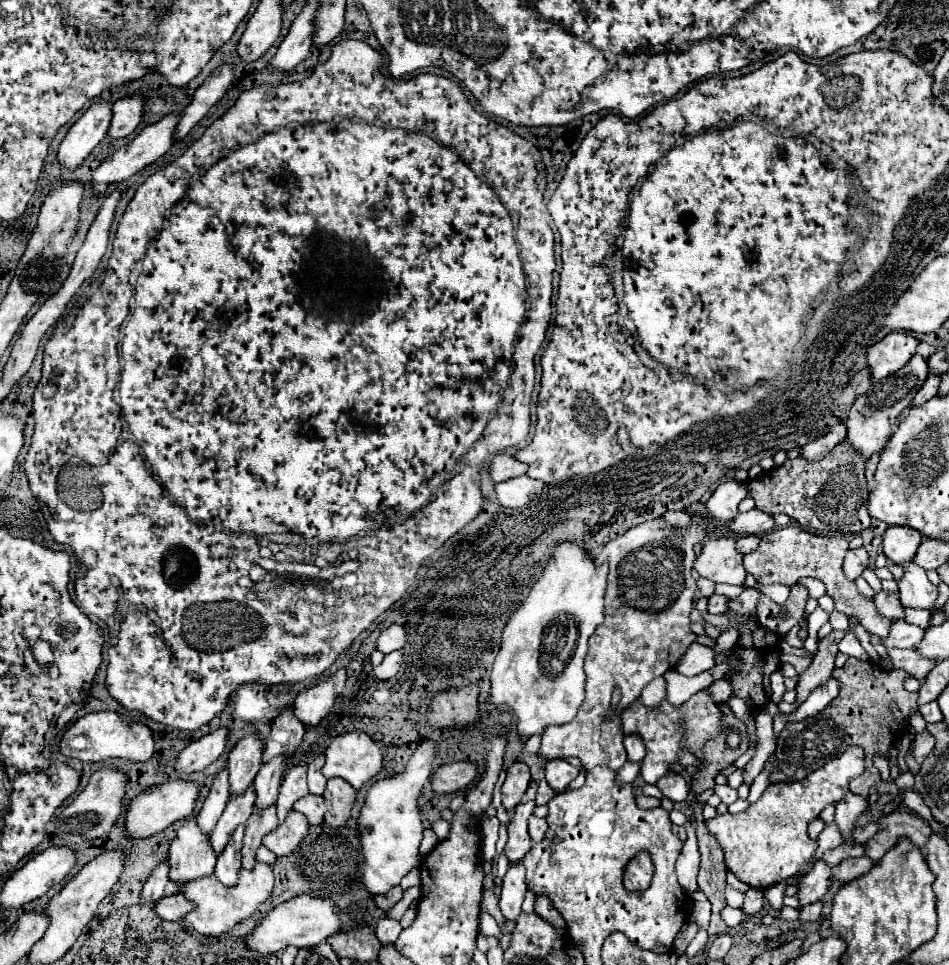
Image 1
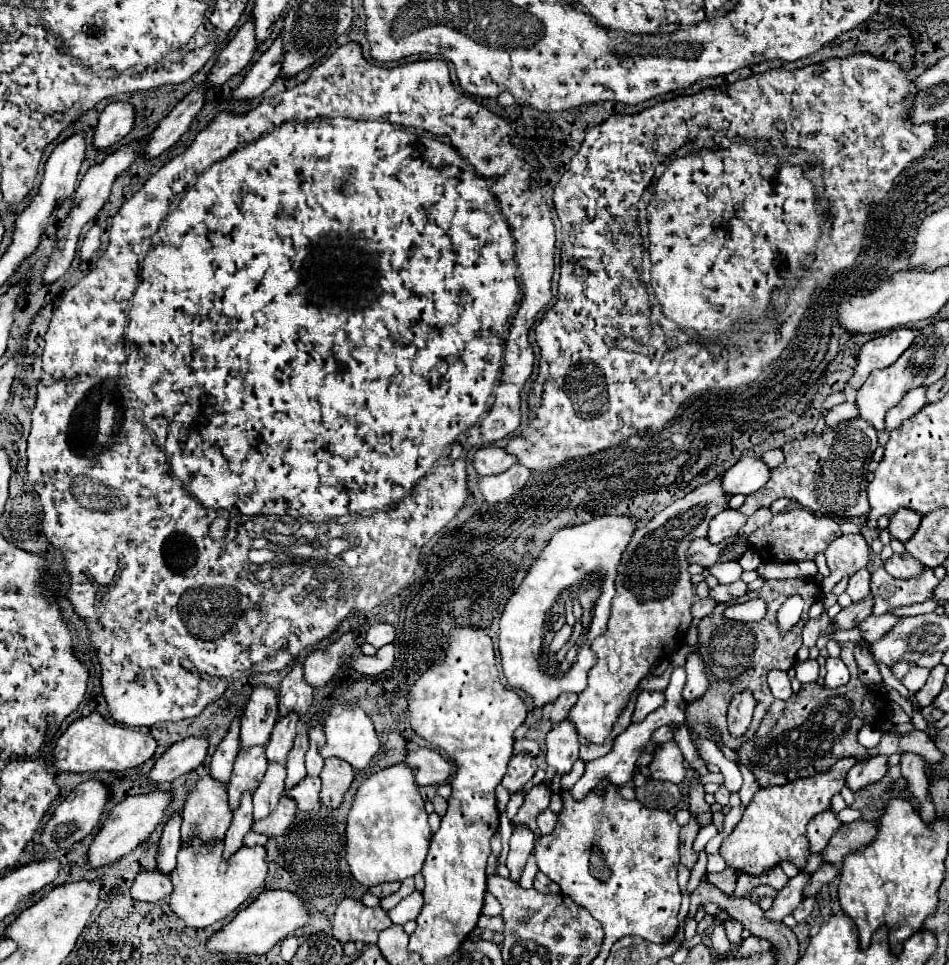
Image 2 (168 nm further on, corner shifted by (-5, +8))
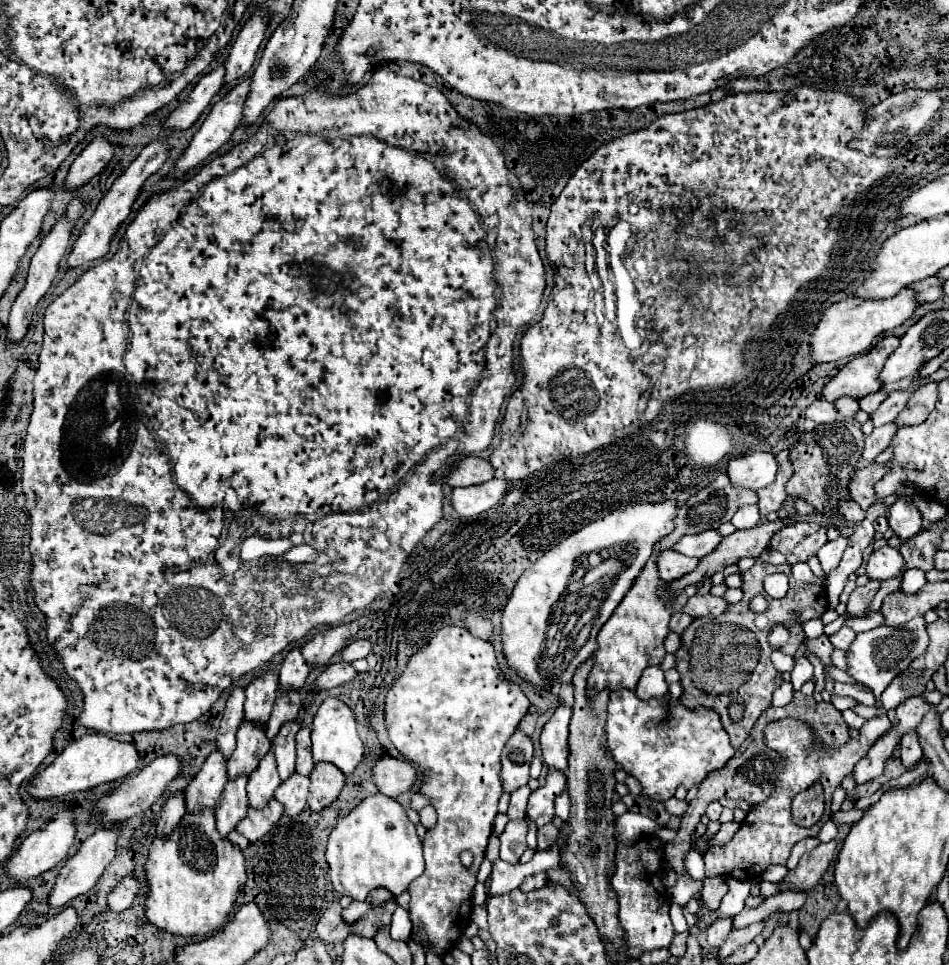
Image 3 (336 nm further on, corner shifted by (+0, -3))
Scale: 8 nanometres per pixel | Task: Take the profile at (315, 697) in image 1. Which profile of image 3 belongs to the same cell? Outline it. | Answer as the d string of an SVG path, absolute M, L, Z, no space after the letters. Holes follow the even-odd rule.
M351 621L351 623L339 625L339 627L331 627L331 629L325 629L325 631L317 633L303 647L303 655L305 655L307 663L313 665L313 667L327 665L329 659L335 653L339 653L347 643L353 641L353 637L357 635L357 631L359 631L357 621Z

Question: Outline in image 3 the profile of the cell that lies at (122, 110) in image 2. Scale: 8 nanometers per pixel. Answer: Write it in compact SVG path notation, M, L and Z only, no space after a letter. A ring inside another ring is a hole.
M97 135L73 161L65 179L65 187L69 191L77 191L85 183L89 183L95 175L99 175L105 169L111 155L113 155L113 147L101 135Z

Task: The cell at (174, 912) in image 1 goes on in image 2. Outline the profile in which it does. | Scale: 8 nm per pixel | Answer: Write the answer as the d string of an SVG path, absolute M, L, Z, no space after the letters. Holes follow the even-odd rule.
M156 870L138 874L136 882L130 888L130 896L142 902L160 902L164 898L170 898L170 892L174 892L174 884L168 876Z

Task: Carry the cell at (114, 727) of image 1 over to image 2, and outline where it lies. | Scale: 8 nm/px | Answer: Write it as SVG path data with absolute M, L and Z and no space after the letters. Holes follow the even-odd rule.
M90 712L68 726L68 730L58 738L54 748L54 764L64 772L98 772L112 770L122 772L126 768L140 766L156 752L156 740L150 734L138 730L110 724L100 712Z

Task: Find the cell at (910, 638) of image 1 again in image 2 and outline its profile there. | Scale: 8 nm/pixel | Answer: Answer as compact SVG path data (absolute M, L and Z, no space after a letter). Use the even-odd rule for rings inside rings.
M884 614L884 616L868 616L862 624L862 636L864 640L870 644L874 640L880 640L882 636L886 636L886 632L890 632L890 628L894 628L894 624L900 620L900 616L894 614Z

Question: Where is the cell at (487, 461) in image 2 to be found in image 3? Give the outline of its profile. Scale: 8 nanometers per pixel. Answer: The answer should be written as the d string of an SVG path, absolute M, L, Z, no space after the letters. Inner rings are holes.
M465 457L459 467L447 477L447 483L451 487L469 487L469 485L479 485L489 479L493 479L495 469L487 459L479 457Z

